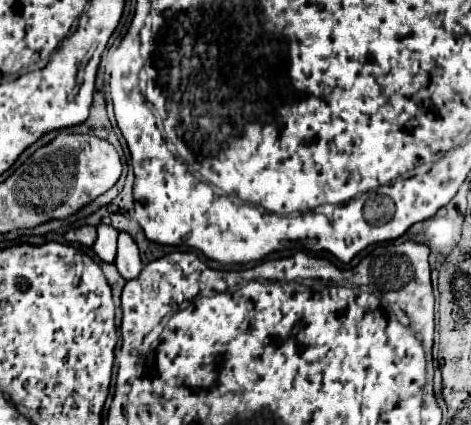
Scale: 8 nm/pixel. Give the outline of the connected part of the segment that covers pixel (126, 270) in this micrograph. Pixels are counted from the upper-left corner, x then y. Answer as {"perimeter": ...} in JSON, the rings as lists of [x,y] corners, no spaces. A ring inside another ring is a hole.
{"perimeter":[[[120,232],[118,236],[118,256],[116,256],[116,268],[122,274],[124,280],[134,280],[140,276],[142,260],[136,242],[126,234]]]}

